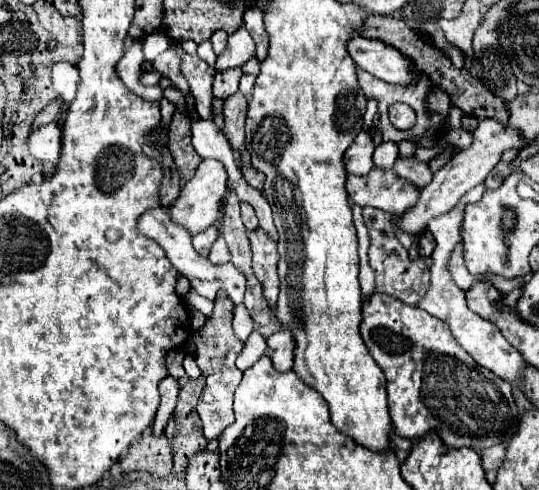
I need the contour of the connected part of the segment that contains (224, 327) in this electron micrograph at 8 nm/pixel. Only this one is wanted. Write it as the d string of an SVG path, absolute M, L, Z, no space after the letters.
M216 299L214 301L214 313L208 317L206 325L198 331L196 335L196 363L202 369L202 375L206 377L206 387L200 395L198 401L198 415L204 423L204 435L208 439L220 437L222 431L234 423L234 411L232 411L232 399L234 391L242 379L242 371L234 365L236 357L240 355L244 341L240 341L234 335L232 329L232 319L234 319L234 303L226 299Z

